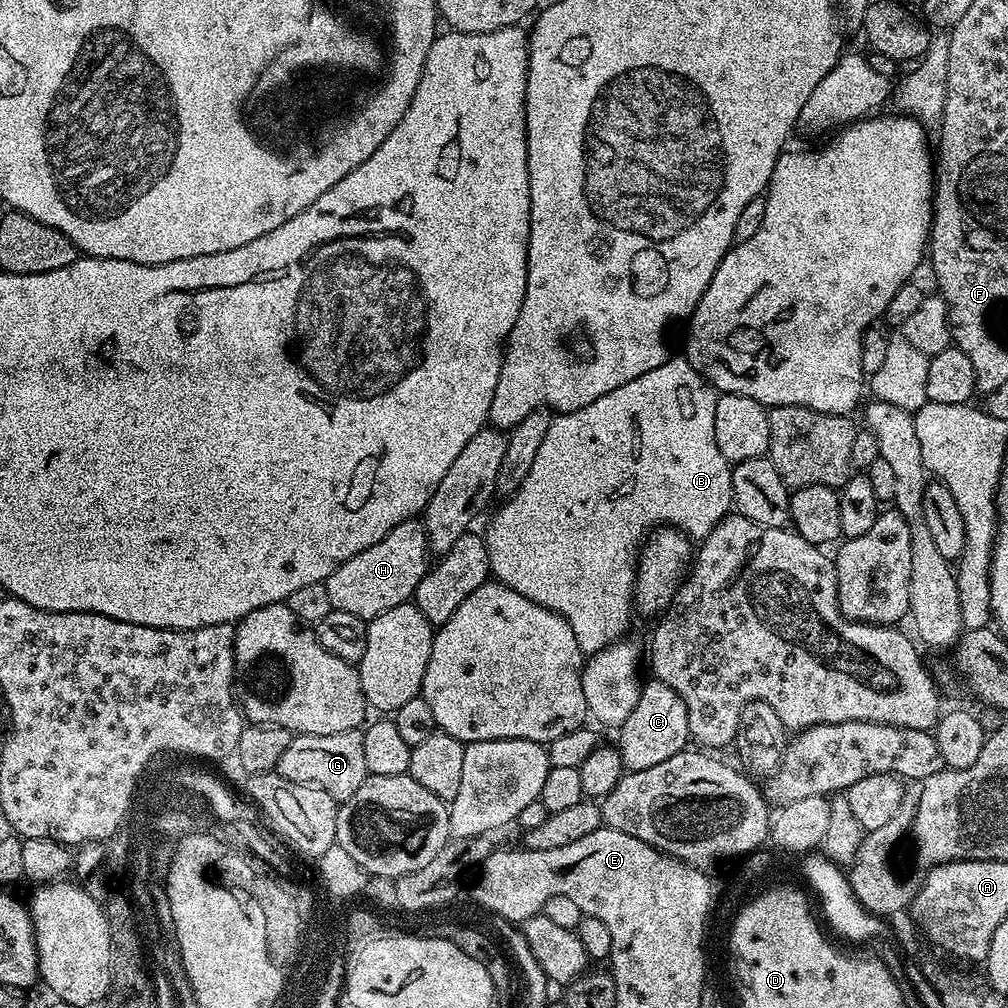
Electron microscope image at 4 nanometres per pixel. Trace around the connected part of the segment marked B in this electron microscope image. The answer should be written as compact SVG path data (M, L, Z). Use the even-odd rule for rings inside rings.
M673 355L658 370L650 370L650 374L642 374L634 378L634 382L626 382L626 386L618 386L618 390L610 390L610 394L602 394L590 406L582 406L582 410L559 413L553 419L546 438L542 438L542 446L538 446L538 454L530 466L530 474L516 491L507 497L508 500L492 516L488 524L486 539L490 554L491 575L510 590L518 590L530 602L538 602L538 606L546 606L551 612L557 612L574 630L574 638L578 638L578 646L586 654L601 652L608 644L615 644L625 635L628 623L634 613L634 593L636 590L636 565L638 553L653 530L661 526L679 528L685 536L699 542L718 526L724 516L733 511L732 503L732 470L733 465L722 458L722 450L718 450L718 438L714 438L714 410L716 409L717 391L700 374L683 355Z

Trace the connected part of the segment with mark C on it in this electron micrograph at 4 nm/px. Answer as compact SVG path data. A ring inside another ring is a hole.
M649 679L641 687L638 705L634 706L626 721L618 729L616 747L620 752L625 769L629 772L649 769L666 758L683 751L690 740L689 714L686 704L670 686L660 680Z

